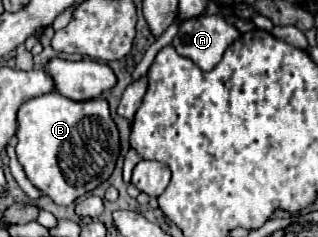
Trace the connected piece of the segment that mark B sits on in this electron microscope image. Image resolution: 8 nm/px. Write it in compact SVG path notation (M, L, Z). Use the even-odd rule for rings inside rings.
M48 92L24 102L18 110L18 160L28 176L28 180L56 204L72 204L78 196L92 192L96 186L106 182L116 168L120 156L120 136L118 128L110 116L110 106L104 98L94 100L70 100L58 92Z

